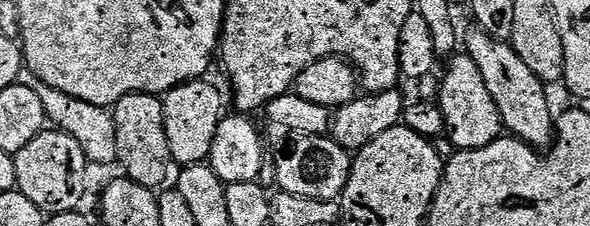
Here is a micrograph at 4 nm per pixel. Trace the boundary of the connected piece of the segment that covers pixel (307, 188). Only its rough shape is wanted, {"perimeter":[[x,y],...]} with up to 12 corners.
{"perimeter":[[299,135],[274,155],[277,190],[337,200],[351,152]]}

